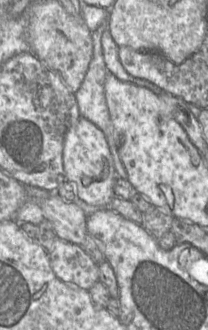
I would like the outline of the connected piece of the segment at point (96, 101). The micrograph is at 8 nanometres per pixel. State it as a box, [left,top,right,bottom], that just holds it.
[75,22,115,146]

